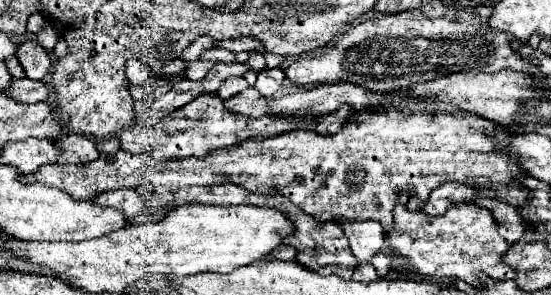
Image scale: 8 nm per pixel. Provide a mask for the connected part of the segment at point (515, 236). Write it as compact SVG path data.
M478 190L478 206L492 210L494 220L498 222L498 230L502 234L502 238L506 238L506 242L516 244L522 240L522 232L524 232L524 224L516 212L516 208L512 208L510 204L498 202L496 198L488 196L488 190Z

